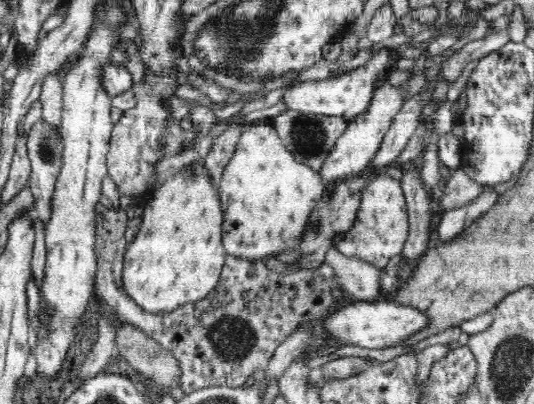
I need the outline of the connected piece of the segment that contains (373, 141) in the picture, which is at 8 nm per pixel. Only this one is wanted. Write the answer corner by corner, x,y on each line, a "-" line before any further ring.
386,82
377,84
374,90
373,99
369,103
369,108
353,118
346,124
344,133
336,140
335,146
329,151
327,158
323,161
321,168
318,170
321,180
324,184
335,182
337,180
346,180
352,178
357,172
365,169
379,150
381,141
392,123
393,117
400,111
404,105
404,95
406,92
399,86
390,85

